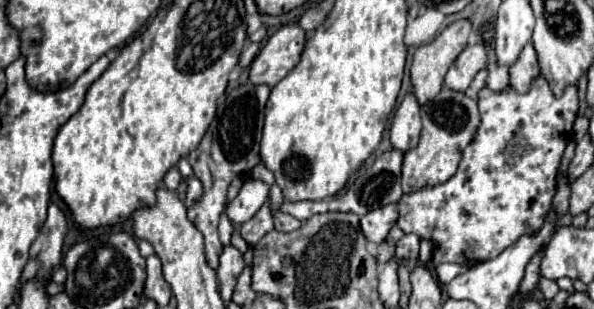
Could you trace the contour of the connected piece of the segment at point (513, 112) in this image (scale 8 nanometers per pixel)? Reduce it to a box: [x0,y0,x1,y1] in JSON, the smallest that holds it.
[398,75,578,269]

